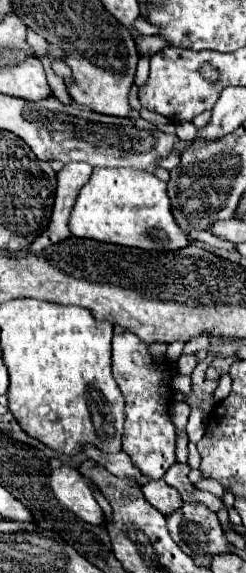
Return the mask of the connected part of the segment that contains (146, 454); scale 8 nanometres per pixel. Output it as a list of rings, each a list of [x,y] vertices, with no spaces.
[[[114,327],[112,339],[112,371],[114,379],[126,399],[126,423],[122,437],[122,451],[130,455],[136,467],[152,477],[162,479],[166,469],[176,463],[174,447],[176,433],[170,421],[170,405],[172,405],[172,389],[162,385],[162,377],[170,371],[172,365],[166,361],[154,361],[148,355],[148,345],[142,343],[134,333]]]

